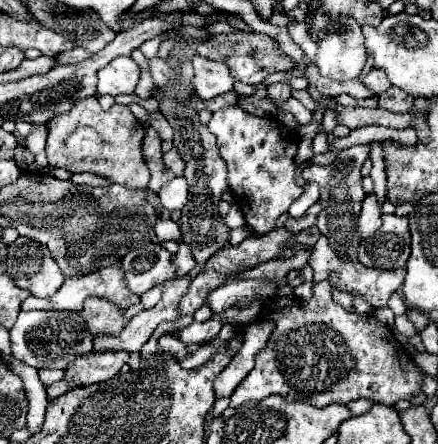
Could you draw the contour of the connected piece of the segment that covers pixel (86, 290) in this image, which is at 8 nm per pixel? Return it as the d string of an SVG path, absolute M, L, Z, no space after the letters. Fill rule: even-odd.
M114 265L114 267L110 267L110 269L98 269L98 271L94 271L94 273L90 273L90 275L84 275L84 277L68 277L68 279L62 283L62 287L60 287L52 297L40 299L40 297L32 297L32 295L30 295L30 297L24 299L24 303L22 303L22 311L32 311L32 309L44 309L44 311L48 311L48 309L80 311L82 305L84 305L84 301L86 301L88 297L104 297L104 299L108 299L108 301L114 301L116 305L122 305L122 309L128 309L130 305L134 305L134 303L140 301L138 295L126 293L126 285L124 285L124 281L122 281L122 267L120 267L120 265Z

